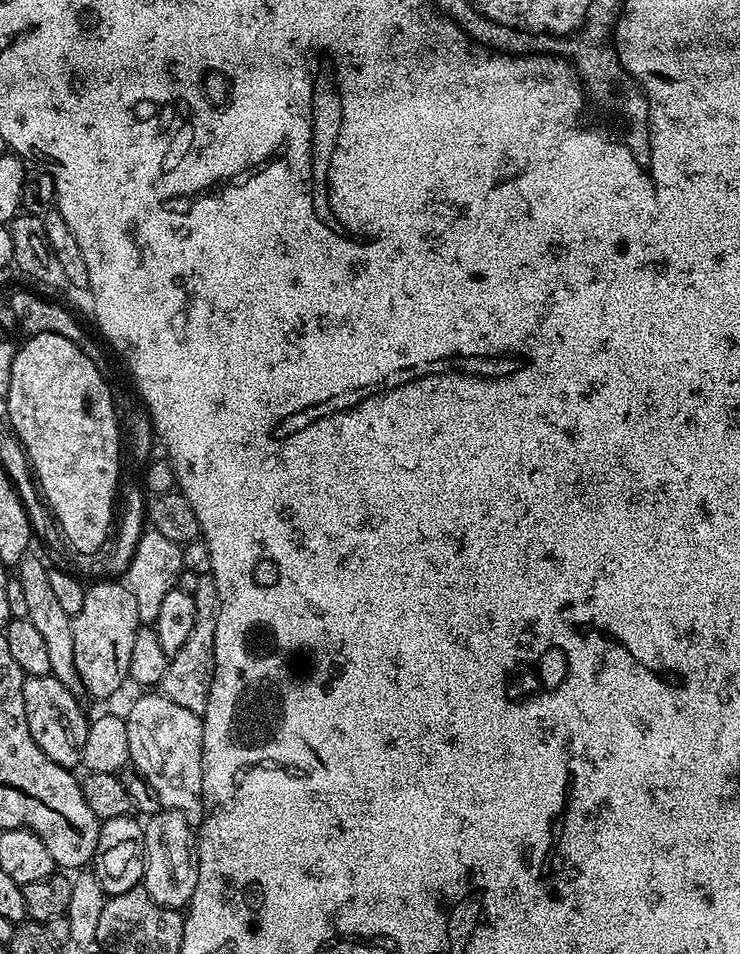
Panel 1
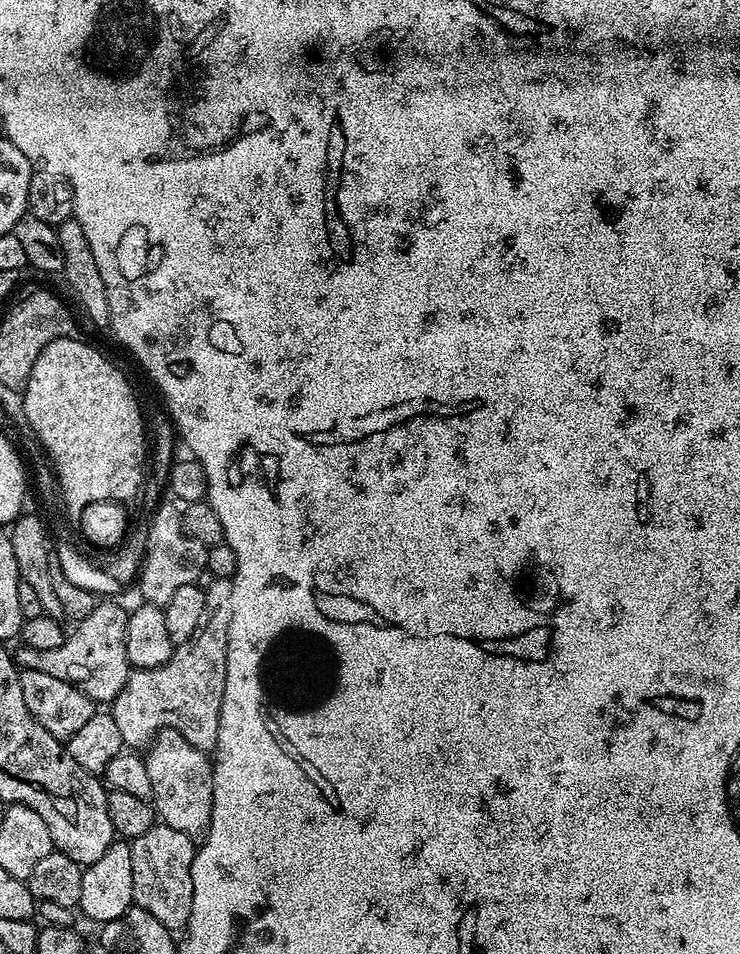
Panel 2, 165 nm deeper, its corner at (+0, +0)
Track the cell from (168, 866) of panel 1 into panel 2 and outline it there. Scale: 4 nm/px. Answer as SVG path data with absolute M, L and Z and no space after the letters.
M158 822L146 834L131 841L132 861L134 862L135 907L146 910L162 922L169 930L187 929L190 910L194 902L194 882L192 863L196 857L197 845L193 837L174 830L168 824Z

